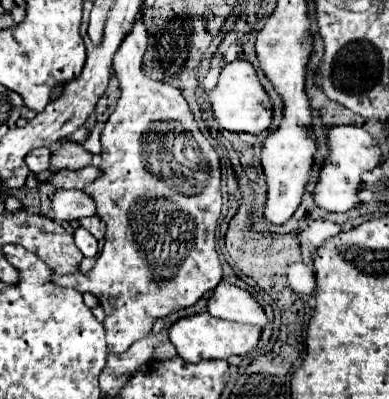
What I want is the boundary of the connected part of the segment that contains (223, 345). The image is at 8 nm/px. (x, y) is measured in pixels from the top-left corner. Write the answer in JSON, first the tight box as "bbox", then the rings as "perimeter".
{"bbox":[170,312,262,364],"perimeter":[[[208,312],[182,318],[170,328],[170,340],[176,346],[178,356],[194,364],[200,360],[228,360],[230,356],[246,356],[252,348],[258,346],[260,334],[262,334],[262,328],[258,326],[220,320],[210,316]]]}

